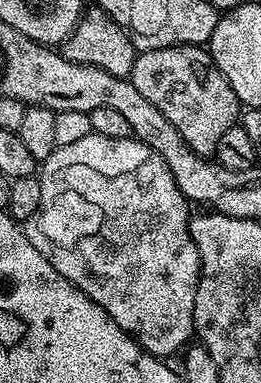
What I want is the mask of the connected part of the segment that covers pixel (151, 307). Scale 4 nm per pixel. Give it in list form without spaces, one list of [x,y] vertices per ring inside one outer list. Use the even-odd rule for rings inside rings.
[[[91,132],[77,143],[58,146],[49,159],[41,162],[37,176],[41,183],[41,204],[25,223],[29,243],[33,243],[33,247],[37,247],[37,251],[41,251],[41,255],[45,255],[45,259],[49,259],[49,263],[69,279],[69,283],[76,285],[86,297],[97,303],[97,307],[106,311],[117,327],[134,337],[142,349],[160,359],[170,358],[170,353],[177,352],[179,348],[182,350],[195,333],[191,293],[197,295],[199,286],[199,274],[195,271],[199,252],[197,247],[191,249],[193,239],[187,241],[191,234],[189,222],[183,225],[183,206],[189,203],[188,199],[181,195],[181,187],[177,187],[177,179],[173,179],[173,171],[169,171],[165,159],[161,159],[153,147],[135,140],[134,136],[109,139]],[[113,157],[117,161],[121,161],[121,157],[137,161],[133,165],[119,165],[119,169],[129,169],[125,173],[135,173],[135,177],[155,177],[151,181],[157,185],[157,199],[145,197],[141,203],[141,199],[135,201],[135,197],[131,197],[129,205],[137,203],[137,209],[133,207],[133,211],[127,211],[127,217],[119,217],[123,213],[115,211],[117,223],[101,225],[101,231],[97,227],[69,229],[71,223],[59,221],[59,211],[51,211],[53,207],[49,203],[53,201],[53,195],[67,189],[81,189],[77,181],[79,167],[73,165],[81,165],[81,169],[91,171],[87,177],[95,179],[95,163],[111,163]],[[93,233],[105,233],[111,237],[111,241],[115,241],[115,249],[111,247],[111,253],[105,253],[105,257],[87,257],[91,253],[87,253],[83,245],[91,245]]]

